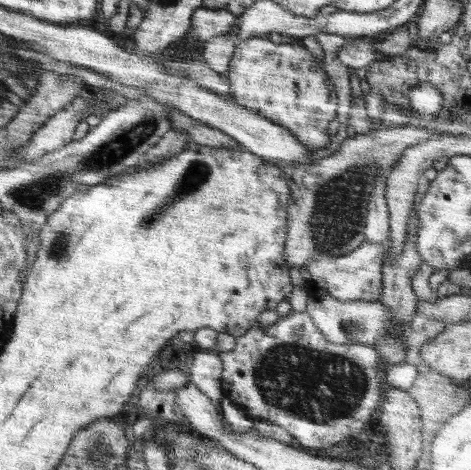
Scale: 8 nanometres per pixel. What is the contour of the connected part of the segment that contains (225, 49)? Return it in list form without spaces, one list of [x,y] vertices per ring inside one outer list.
[[[236,16],[232,28],[226,32],[226,35],[216,36],[203,42],[202,54],[204,54],[206,64],[218,74],[222,74],[230,68],[234,47],[237,44],[238,21],[240,21],[240,16]]]

